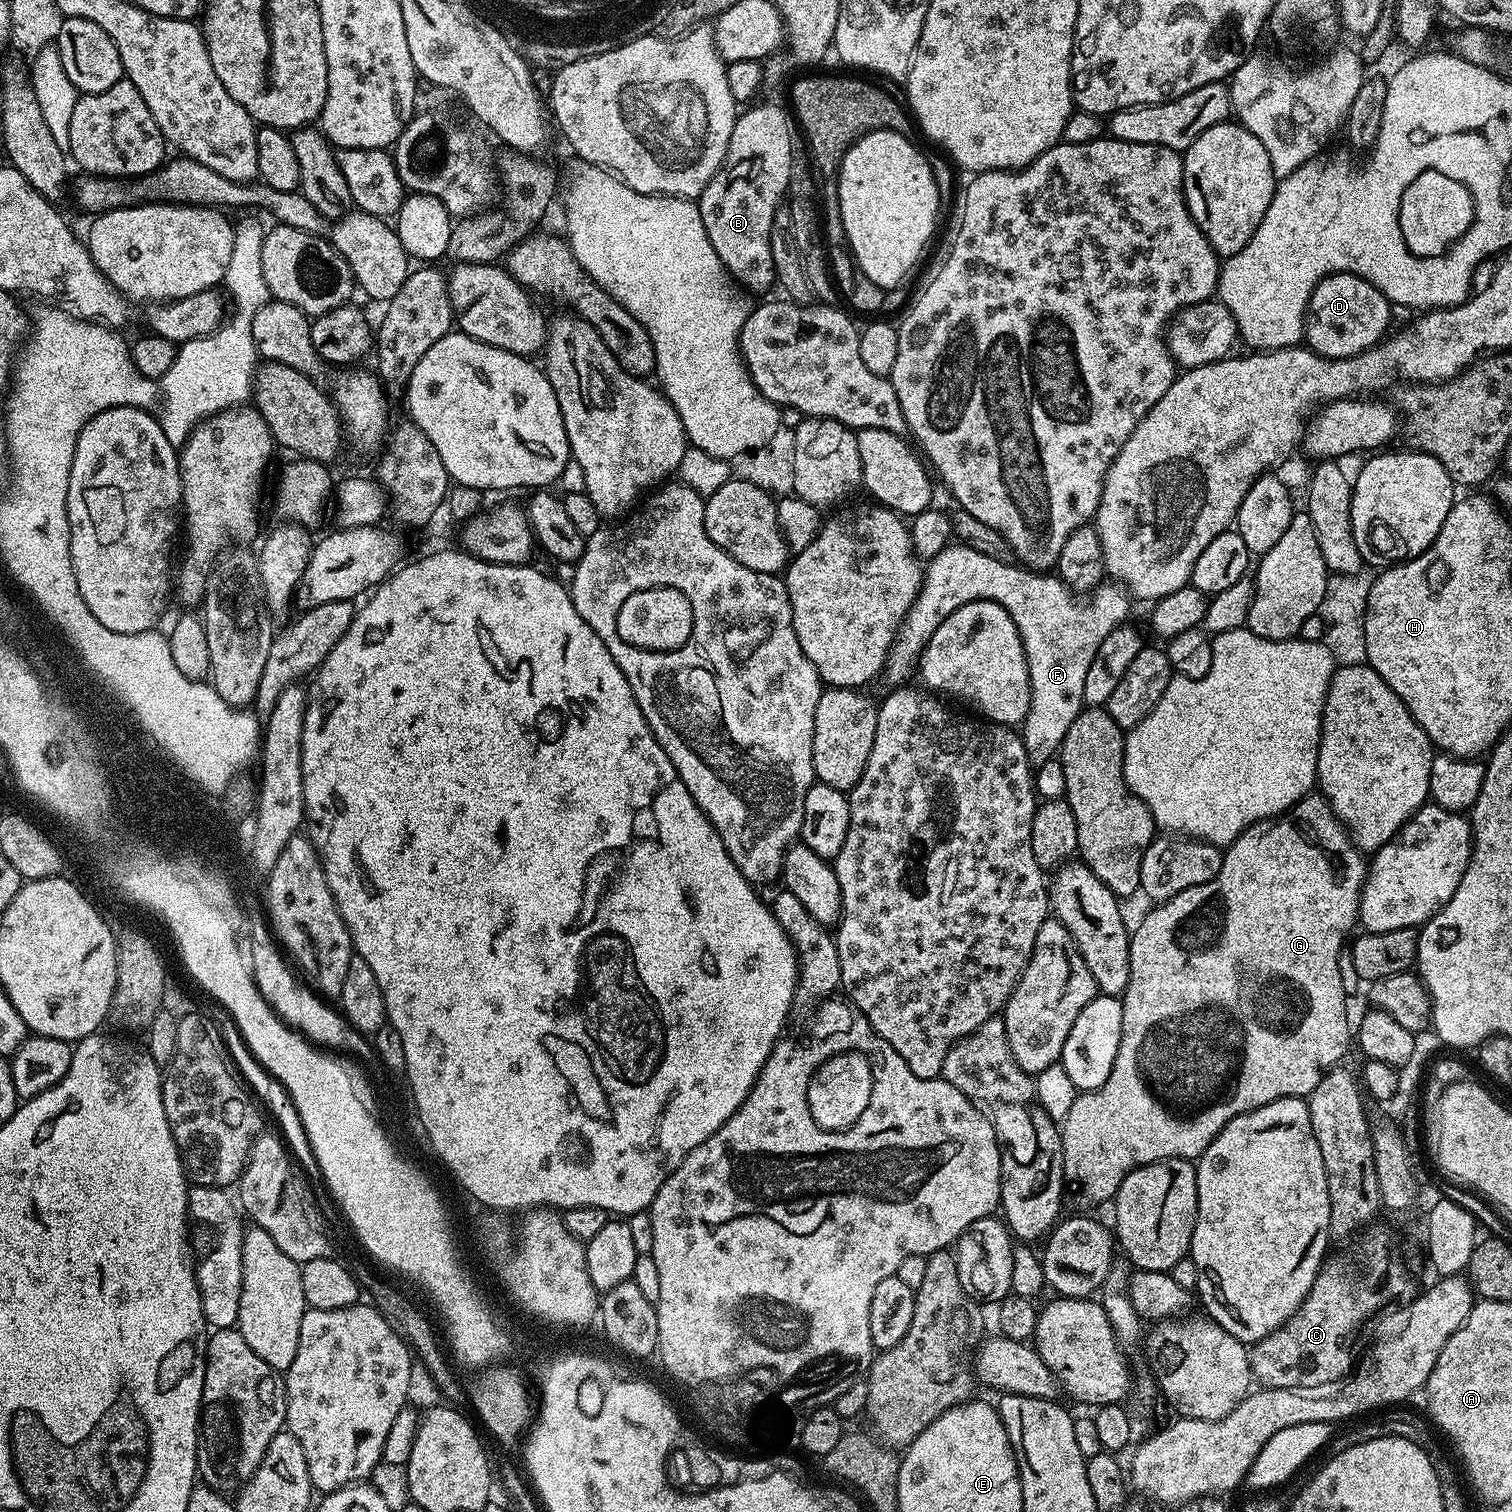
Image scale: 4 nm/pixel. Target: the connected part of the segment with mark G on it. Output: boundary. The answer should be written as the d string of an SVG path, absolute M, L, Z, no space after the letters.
M1309 794L1309 795L1306 795L1306 796L1303 796L1303 797L1302 797L1302 798L1301 798L1301 799L1300 799L1300 800L1299 800L1299 801L1298 801L1298 803L1296 803L1296 805L1294 805L1294 807L1293 807L1293 808L1290 808L1290 809L1288 809L1288 811L1287 811L1287 813L1286 813L1286 814L1285 814L1285 815L1282 815L1282 816L1273 816L1273 817L1272 817L1272 819L1271 819L1271 820L1260 820L1260 821L1259 821L1259 822L1257 822L1257 824L1252 824L1252 825L1251 825L1251 826L1249 826L1249 827L1248 827L1248 828L1247 828L1247 829L1246 829L1246 831L1245 831L1245 832L1244 832L1244 833L1243 833L1243 834L1242 834L1242 835L1240 835L1240 837L1238 837L1238 839L1237 839L1237 840L1236 840L1236 841L1234 841L1234 843L1232 843L1232 844L1230 844L1230 845L1227 845L1227 847L1225 847L1225 848L1224 848L1224 849L1223 849L1223 854L1224 854L1224 861L1223 861L1223 862L1222 862L1222 870L1218 870L1218 874L1217 874L1217 875L1216 875L1216 876L1215 876L1215 877L1214 877L1214 878L1210 878L1210 879L1209 879L1209 880L1208 880L1208 881L1206 881L1206 882L1205 882L1205 883L1204 883L1204 884L1199 884L1199 885L1198 885L1198 886L1190 886L1190 887L1189 887L1189 888L1187 888L1187 889L1186 889L1186 890L1182 890L1182 894L1174 894L1174 898L1170 898L1170 899L1169 899L1169 900L1166 900L1166 901L1163 901L1163 902L1160 902L1160 903L1157 903L1157 904L1156 904L1156 905L1155 905L1155 906L1152 906L1152 909L1150 909L1150 910L1149 910L1149 912L1148 912L1148 913L1146 913L1146 914L1145 914L1145 916L1144 916L1144 917L1142 917L1142 918L1141 918L1141 920L1140 920L1140 925L1138 925L1138 926L1137 926L1137 928L1135 928L1135 927L1133 927L1133 928L1132 928L1132 929L1131 929L1131 932L1130 932L1130 939L1129 939L1129 942L1128 942L1128 949L1129 949L1129 950L1130 950L1130 978L1129 978L1129 979L1128 979L1128 985L1127 985L1127 986L1126 986L1126 987L1125 987L1125 988L1124 988L1124 994L1123 994L1123 997L1122 997L1122 999L1121 999L1121 1000L1120 1000L1120 1005L1121 1005L1121 1006L1122 1006L1122 1038L1121 1038L1121 1039L1120 1039L1120 1041L1119 1041L1119 1042L1118 1042L1118 1058L1114 1058L1114 1066L1113 1066L1113 1067L1112 1067L1112 1069L1111 1069L1111 1070L1110 1070L1110 1078L1106 1078L1106 1082L1102 1082L1102 1086L1098 1086L1098 1087L1097 1087L1097 1088L1095 1088L1095 1089L1094 1089L1094 1090L1090 1090L1090 1091L1089 1091L1089 1092L1080 1092L1080 1093L1079 1093L1079 1095L1077 1095L1077 1098L1076 1098L1076 1101L1075 1101L1075 1102L1074 1102L1074 1106L1070 1106L1070 1114L1066 1114L1066 1118L1065 1118L1065 1119L1064 1119L1064 1120L1063 1120L1063 1121L1062 1121L1062 1123L1061 1123L1061 1124L1060 1124L1060 1125L1059 1125L1059 1129L1060 1129L1060 1137L1061 1137L1061 1138L1062 1138L1062 1150L1063 1150L1063 1151L1064 1151L1064 1182L1065 1182L1065 1185L1066 1185L1066 1192L1067 1192L1067 1195L1068 1195L1068 1196L1069 1196L1069 1197L1070 1197L1070 1200L1071 1200L1071 1196L1072 1196L1072 1200L1073 1200L1073 1202L1074 1202L1074 1203L1076 1203L1076 1204L1077 1204L1077 1206L1078 1206L1078 1207L1080 1207L1080 1208L1077 1208L1077 1209L1080 1209L1080 1210L1092 1210L1092 1209L1088 1209L1088 1208L1092 1208L1092 1207L1094 1207L1094 1206L1095 1206L1095 1204L1104 1204L1104 1203L1106 1203L1106 1202L1107 1202L1107 1200L1108 1200L1108 1203L1109 1203L1109 1201L1111 1201L1111 1200L1112 1200L1112 1199L1113 1199L1113 1197L1115 1197L1115 1194L1116 1194L1116 1191L1117 1191L1117 1190L1118 1190L1118 1186L1122 1186L1122 1182L1123 1182L1123 1181L1124 1181L1124 1179L1125 1179L1125 1178L1126 1178L1126 1174L1130 1174L1130 1173L1131 1173L1131 1172L1132 1172L1132 1170L1133 1170L1133 1168L1140 1168L1140 1167L1141 1167L1141 1166L1142 1166L1142 1165L1144 1165L1144 1164L1153 1164L1153 1163L1154 1163L1154 1162L1158 1162L1158 1161L1159 1161L1159 1160L1171 1160L1171 1159L1173 1159L1173 1160L1191 1160L1191 1161L1195 1161L1195 1160L1196 1160L1196 1159L1197 1159L1197 1158L1199 1158L1199 1156L1200 1156L1200 1155L1202 1155L1202 1153L1204 1153L1204 1151L1205 1151L1205 1150L1206 1150L1206 1146L1210 1146L1210 1142L1214 1142L1214 1138L1215 1138L1215 1137L1216 1137L1216 1136L1217 1136L1217 1134L1219 1134L1219 1132L1221 1132L1221 1131L1222 1131L1222 1129L1223 1129L1223 1128L1225 1128L1225 1126L1227 1126L1227 1124L1229 1124L1229 1122L1231 1122L1231 1120L1233 1120L1233 1119L1234 1119L1234 1118L1238 1118L1238 1117L1239 1117L1239 1116L1241 1116L1241 1115L1242 1115L1242 1114L1246 1114L1246 1113L1247 1113L1247 1112L1249 1112L1249 1111L1250 1111L1250 1110L1254 1110L1254 1109L1255 1109L1255 1108L1257 1108L1257 1107L1258 1107L1258 1106L1266 1106L1266 1105L1267 1105L1267 1104L1269 1104L1269 1103L1270 1103L1270 1102L1274 1102L1274 1101L1275 1101L1275 1100L1277 1100L1277 1099L1278 1099L1278 1098L1286 1098L1286 1097L1287 1097L1287 1096L1298 1096L1298 1097L1301 1097L1301 1098L1307 1098L1307 1097L1309 1097L1309 1096L1311 1096L1311 1095L1312 1095L1312 1092L1313 1092L1313 1090L1314 1090L1314 1089L1316 1089L1316 1087L1317 1087L1317 1086L1318 1086L1318 1082L1322 1082L1322 1078L1323 1078L1323 1077L1324 1077L1324 1074L1325 1074L1325 1072L1329 1072L1329 1071L1330 1071L1330 1069L1331 1069L1331 1068L1334 1068L1334 1067L1337 1067L1337 1065L1339 1065L1339 1064L1340 1064L1340 1063L1341 1063L1341 1061L1343 1061L1343 1060L1340 1060L1340 1059L1342 1059L1342 1058L1343 1058L1343 1056L1344 1056L1344 1055L1346 1055L1346 1054L1347 1054L1347 1052L1348 1052L1348 1043L1349 1043L1349 1044L1350 1044L1350 1045L1351 1045L1351 1044L1352 1044L1352 1043L1353 1043L1353 1040L1354 1040L1354 1032L1353 1032L1353 1029L1352 1029L1352 1028L1351 1028L1351 1027L1350 1027L1350 1024L1349 1024L1349 1028L1348 1028L1348 996L1349 996L1349 993L1348 993L1348 992L1347 992L1347 991L1346 991L1346 989L1345 989L1345 986L1344 986L1344 983L1343 983L1343 982L1342 982L1342 974L1341 974L1341 973L1340 973L1340 971L1339 971L1339 970L1338 970L1338 958L1339 958L1339 957L1340 957L1340 952L1341 952L1341 951L1342 951L1342 950L1343 950L1343 949L1344 949L1344 947L1346 947L1346 940L1344 940L1344 935L1346 935L1346 934L1347 934L1347 932L1348 932L1348 931L1350 931L1350 930L1351 930L1351 928L1352 928L1352 927L1354 927L1354 926L1355 926L1355 927L1357 927L1357 924L1358 924L1358 917L1359 917L1359 914L1360 914L1360 890L1361 890L1361 888L1363 888L1363 886L1364 886L1364 878L1365 878L1365 875L1366 875L1366 860L1363 860L1363 858L1364 858L1364 859L1365 859L1365 857L1364 857L1364 856L1363 856L1363 855L1362 855L1362 852L1361 852L1361 849L1359 849L1359 848L1357 848L1357 847L1356 847L1356 845L1355 845L1355 844L1353 844L1353 843L1352 843L1352 837L1351 837L1351 836L1349 836L1349 835L1348 835L1348 833L1347 833L1347 831L1346 831L1346 829L1345 829L1345 827L1344 827L1344 825L1343 825L1343 824L1341 824L1341 823L1340 823L1340 821L1339 821L1339 820L1337 820L1337 819L1336 819L1336 817L1335 817L1335 816L1333 816L1333 815L1332 815L1332 807L1331 807L1331 806L1330 806L1330 805L1329 805L1329 804L1328 804L1328 802L1327 802L1327 800L1325 800L1325 799L1324 799L1324 797L1323 797L1323 795L1320 795L1320 794Z

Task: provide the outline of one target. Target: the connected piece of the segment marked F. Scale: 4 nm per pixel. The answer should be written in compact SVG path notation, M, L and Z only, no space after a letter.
M949 543L934 559L927 561L920 592L892 640L884 672L893 680L893 685L903 685L907 681L904 679L917 671L920 656L934 630L938 630L954 610L972 600L993 600L1010 614L1022 638L1030 678L1030 708L1022 725L1022 735L1028 763L1038 766L1059 753L1070 722L1074 722L1080 709L1085 707L1082 686L1086 686L1086 673L1090 662L1094 662L1094 654L1098 654L1098 646L1102 646L1110 630L1129 619L1129 593L1115 583L1100 584L1087 597L1089 600L1075 598L1072 589L1056 574L1029 570L1016 562L998 562L970 546Z

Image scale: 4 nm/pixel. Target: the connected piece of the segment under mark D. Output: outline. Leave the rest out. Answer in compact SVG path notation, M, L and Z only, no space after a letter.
M1333 272L1322 277L1310 294L1304 310L1303 343L1327 360L1357 356L1385 339L1392 311L1393 305L1370 282L1349 272Z

